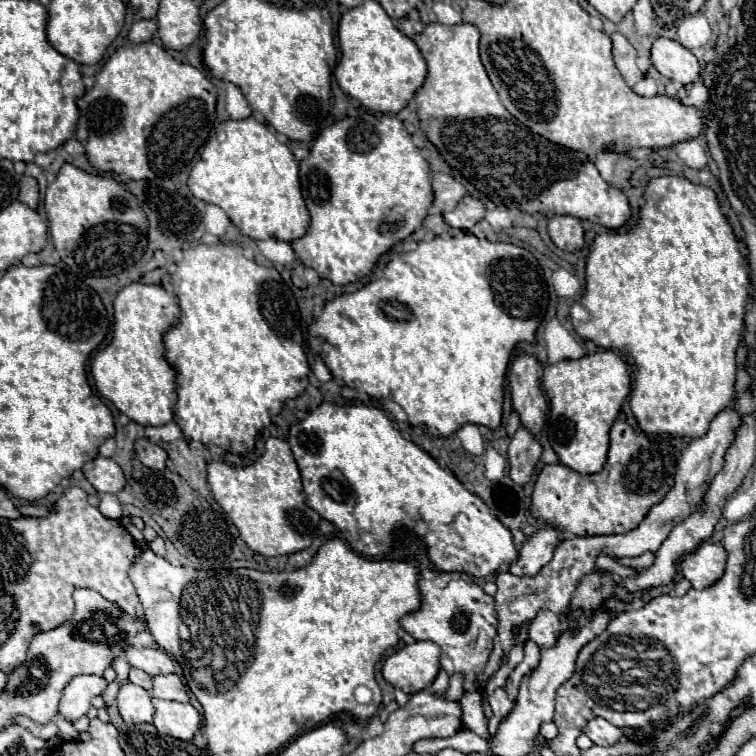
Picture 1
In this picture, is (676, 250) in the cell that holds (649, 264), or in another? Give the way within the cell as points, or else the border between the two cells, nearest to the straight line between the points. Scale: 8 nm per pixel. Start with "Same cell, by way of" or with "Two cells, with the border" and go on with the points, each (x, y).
Same cell, by way of (662, 256)

